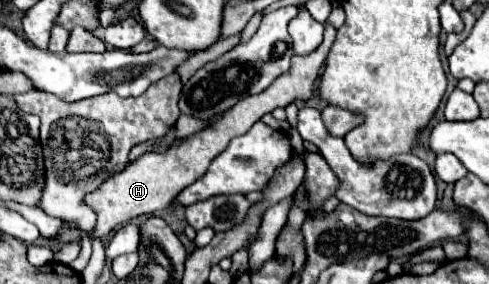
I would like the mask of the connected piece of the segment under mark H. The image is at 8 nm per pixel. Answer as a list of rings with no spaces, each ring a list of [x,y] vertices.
[[[326,25],[322,45],[310,55],[304,55],[304,57],[294,55],[292,57],[292,71],[286,75],[280,75],[264,93],[244,97],[244,101],[238,101],[230,111],[224,113],[224,117],[220,117],[210,127],[196,131],[188,139],[176,141],[166,153],[140,155],[124,171],[112,175],[108,181],[104,181],[104,185],[100,185],[100,189],[96,193],[90,193],[86,197],[86,205],[92,207],[94,213],[98,215],[94,235],[104,237],[110,231],[118,229],[120,225],[126,225],[128,221],[132,221],[144,213],[154,213],[154,211],[166,209],[182,189],[186,189],[188,185],[192,185],[194,181],[198,181],[206,173],[210,161],[216,155],[220,155],[234,137],[246,133],[256,121],[260,121],[266,113],[272,113],[276,107],[284,109],[294,101],[308,101],[314,95],[316,81],[320,77],[320,69],[326,61],[330,45],[334,43],[334,37],[336,37],[336,27]]]

